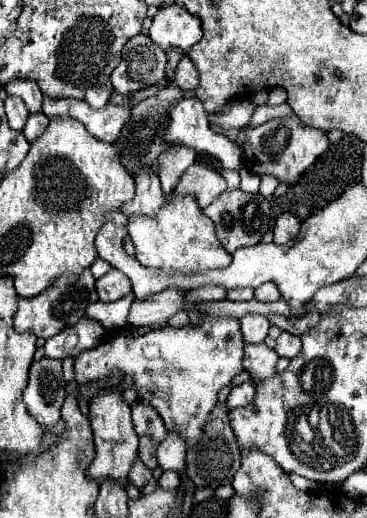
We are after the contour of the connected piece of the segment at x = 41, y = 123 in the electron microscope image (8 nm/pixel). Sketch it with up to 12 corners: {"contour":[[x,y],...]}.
{"contour":[[44,112],[30,114],[24,126],[28,142],[36,140],[48,126]]}

